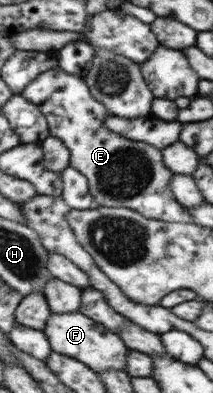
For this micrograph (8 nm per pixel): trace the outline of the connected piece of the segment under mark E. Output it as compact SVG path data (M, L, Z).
M56 66L39 74L21 94L24 99L38 106L40 113L44 113L48 122L49 136L60 139L66 145L70 154L69 166L86 177L91 195L100 207L128 207L149 219L195 223L186 207L182 206L171 193L169 183L173 173L164 165L161 150L108 131L104 127L104 120L111 116L110 112L92 97L84 77L68 74L62 67Z

